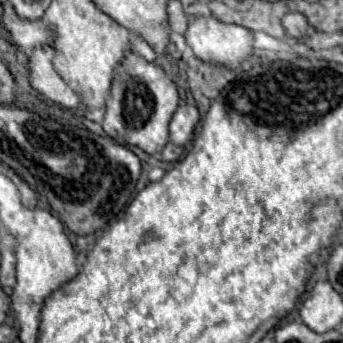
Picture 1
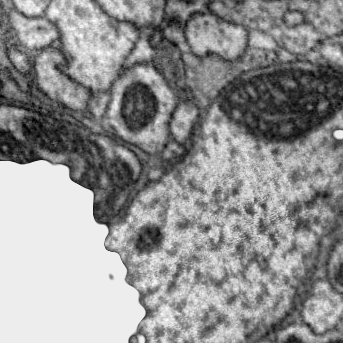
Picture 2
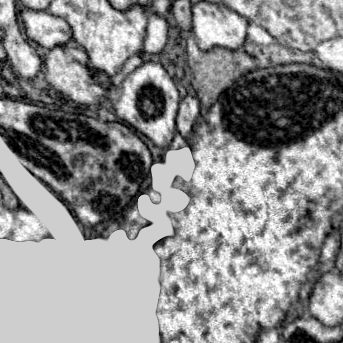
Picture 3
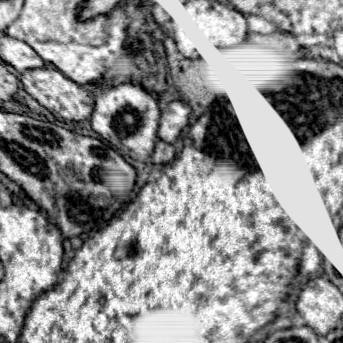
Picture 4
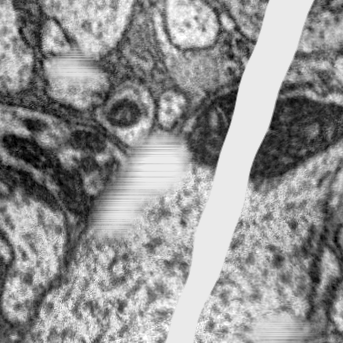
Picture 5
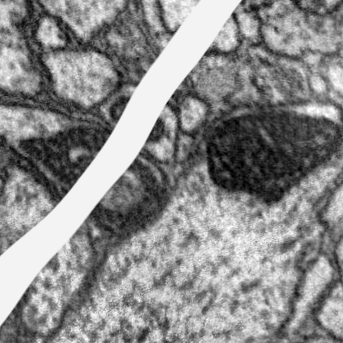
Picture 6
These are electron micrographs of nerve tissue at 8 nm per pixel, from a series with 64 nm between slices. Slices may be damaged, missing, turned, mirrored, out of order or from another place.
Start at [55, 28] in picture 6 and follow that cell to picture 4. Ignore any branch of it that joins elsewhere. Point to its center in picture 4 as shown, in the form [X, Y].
[18, 54]

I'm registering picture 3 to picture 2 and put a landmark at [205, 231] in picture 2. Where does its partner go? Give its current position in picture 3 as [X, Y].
[213, 226]

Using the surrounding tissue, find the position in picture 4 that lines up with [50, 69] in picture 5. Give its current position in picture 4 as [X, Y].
[39, 85]

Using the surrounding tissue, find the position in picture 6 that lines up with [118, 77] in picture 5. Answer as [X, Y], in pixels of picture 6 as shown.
[114, 69]

